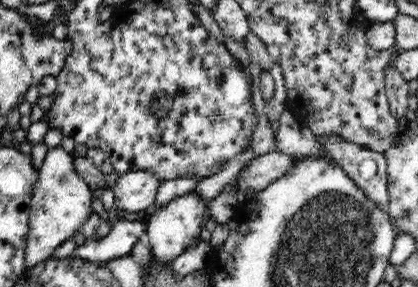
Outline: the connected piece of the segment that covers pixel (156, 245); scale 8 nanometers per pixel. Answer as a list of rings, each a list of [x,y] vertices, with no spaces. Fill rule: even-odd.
[[[195,194],[177,197],[174,201],[150,211],[147,218],[147,235],[152,257],[162,263],[172,262],[197,239],[202,228],[202,217],[205,215],[207,204]]]

